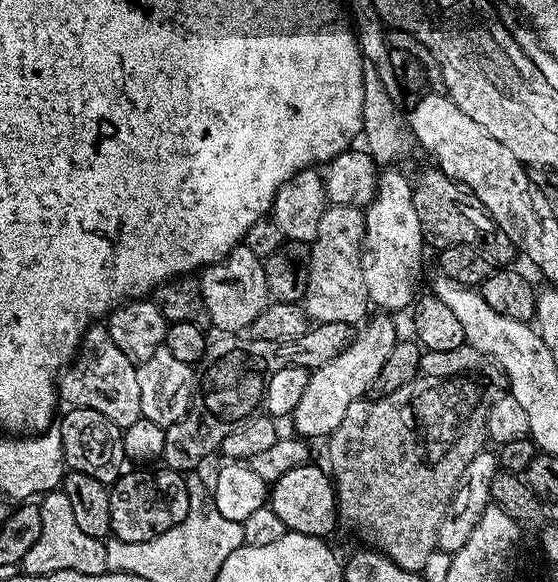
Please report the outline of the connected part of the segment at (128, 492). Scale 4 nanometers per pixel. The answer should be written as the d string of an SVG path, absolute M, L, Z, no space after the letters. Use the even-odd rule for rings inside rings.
M159 466L155 472L150 470L123 471L109 489L110 531L113 539L124 542L144 542L172 530L190 509L190 499L186 489L186 476L171 468Z

